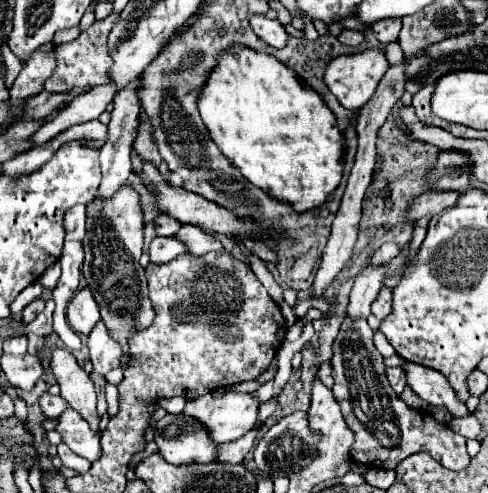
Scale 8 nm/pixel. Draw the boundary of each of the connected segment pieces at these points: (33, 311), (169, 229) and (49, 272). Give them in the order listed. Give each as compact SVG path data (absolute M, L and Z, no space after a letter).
M36 299L34 303L30 303L30 305L22 311L22 321L24 321L24 323L32 323L42 309L44 309L44 301L42 301L42 299Z
M158 215L154 219L154 227L156 227L156 233L162 235L162 237L170 237L174 235L178 229L180 229L180 223L170 219L170 215Z
M56 261L54 265L50 265L50 267L44 271L44 275L42 275L38 281L40 281L44 287L54 289L56 283L58 283L58 279L60 279L60 263Z

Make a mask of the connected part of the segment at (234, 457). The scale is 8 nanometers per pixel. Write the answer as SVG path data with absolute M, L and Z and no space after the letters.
M252 429L248 431L244 437L240 437L238 441L232 441L232 443L224 443L224 445L218 445L218 451L216 451L216 457L214 461L224 461L224 463L242 463L246 453L250 451L252 443L256 443L256 437L258 437L260 429Z

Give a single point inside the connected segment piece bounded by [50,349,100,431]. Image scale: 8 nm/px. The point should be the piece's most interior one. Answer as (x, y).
(77, 389)

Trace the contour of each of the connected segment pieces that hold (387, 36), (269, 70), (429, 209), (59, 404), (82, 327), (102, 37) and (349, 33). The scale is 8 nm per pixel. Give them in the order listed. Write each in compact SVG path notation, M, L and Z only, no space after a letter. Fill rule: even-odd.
M380 19L378 23L372 23L372 31L380 43L396 41L400 29L402 29L402 19Z
M242 45L222 53L200 93L198 109L212 141L228 157L228 161L238 167L250 183L278 201L290 203L294 211L304 213L320 207L340 185L344 173L344 133L338 129L336 117L322 97L308 85L302 85L296 73L276 57L256 53Z
M428 191L412 201L408 215L420 219L424 215L438 215L446 207L452 207L460 199L458 191Z
M44 393L38 403L46 417L58 417L62 415L62 411L66 411L66 407L70 407L60 395L50 395L50 393Z
M88 287L80 289L74 295L74 299L70 301L70 305L66 309L66 319L68 319L70 327L80 335L88 335L92 331L92 327L100 321L98 305L96 305L92 293L88 291Z
M112 13L102 21L96 21L92 27L82 31L82 35L70 43L62 43L56 49L56 59L58 59L58 69L54 75L46 81L46 91L66 91L72 87L94 87L100 83L110 83L110 67L112 67L112 57L108 53L108 33L112 31L114 23L118 23L120 13Z
M344 29L340 35L338 35L338 41L344 43L344 45L350 45L350 47L356 47L364 41L364 35L360 31L352 31L352 29Z

